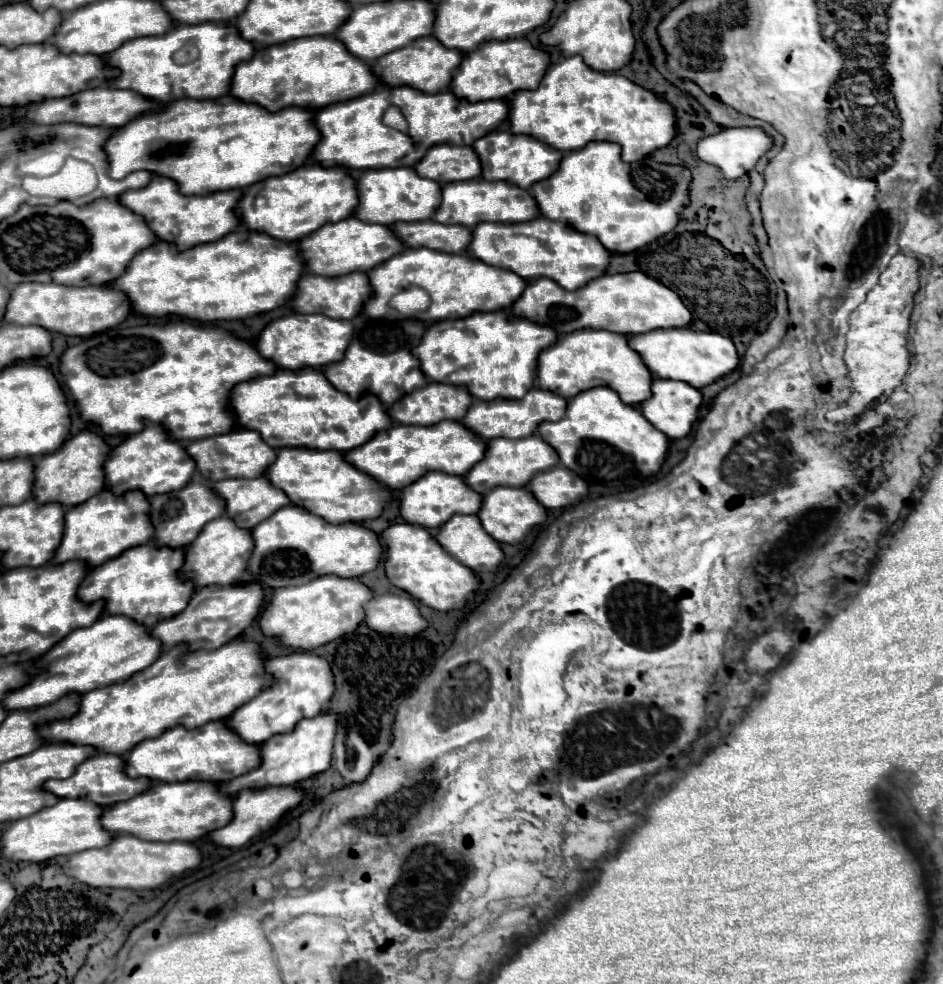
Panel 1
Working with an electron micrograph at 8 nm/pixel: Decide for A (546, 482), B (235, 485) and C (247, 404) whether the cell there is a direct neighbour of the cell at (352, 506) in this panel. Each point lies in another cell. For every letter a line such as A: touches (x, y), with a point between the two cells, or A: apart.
A: apart
B: touches (279, 488)
C: touches (311, 448)

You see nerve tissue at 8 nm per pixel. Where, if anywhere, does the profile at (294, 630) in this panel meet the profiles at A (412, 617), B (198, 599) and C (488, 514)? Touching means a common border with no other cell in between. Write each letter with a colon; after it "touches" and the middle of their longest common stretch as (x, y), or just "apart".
A: touches (364, 608)
B: touches (261, 612)
C: apart

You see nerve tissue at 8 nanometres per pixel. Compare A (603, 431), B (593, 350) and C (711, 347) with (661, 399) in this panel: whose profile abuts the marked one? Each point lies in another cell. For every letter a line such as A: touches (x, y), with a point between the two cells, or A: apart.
A: touches (653, 425)
B: touches (651, 392)
C: touches (678, 380)

